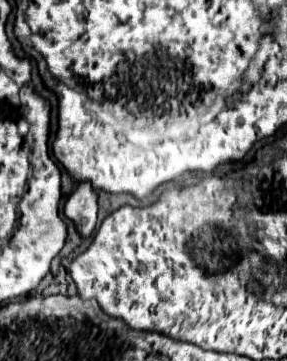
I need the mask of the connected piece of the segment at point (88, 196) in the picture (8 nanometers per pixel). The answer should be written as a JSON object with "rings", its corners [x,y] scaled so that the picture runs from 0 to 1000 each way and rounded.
{"rings":[[[282,507],[275,524],[233,551],[226,601],[268,623],[268,640],[289,662],[303,662],[338,618],[338,535],[317,524],[310,507]]]}

